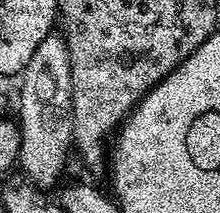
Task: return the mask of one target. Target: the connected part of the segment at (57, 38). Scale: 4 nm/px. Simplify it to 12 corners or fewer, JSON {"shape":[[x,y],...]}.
{"shape":[[39,43],[19,80],[17,165],[47,191],[73,147],[70,52]]}

